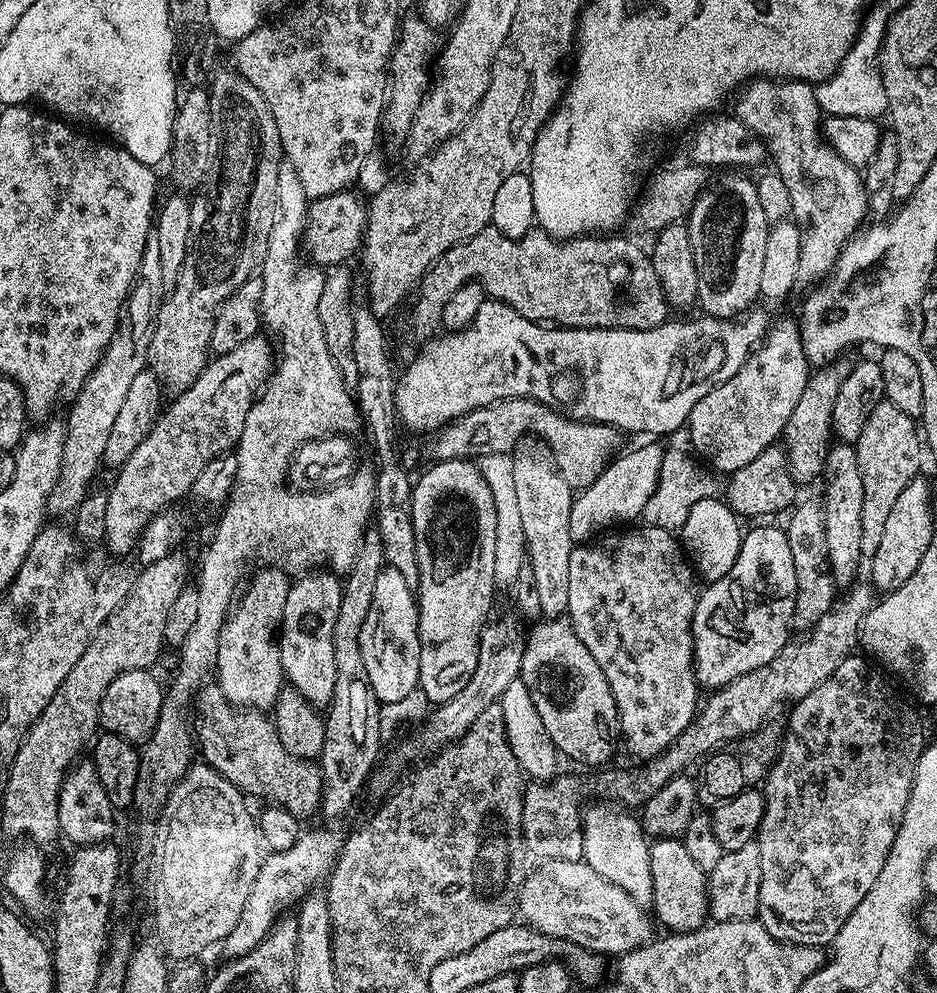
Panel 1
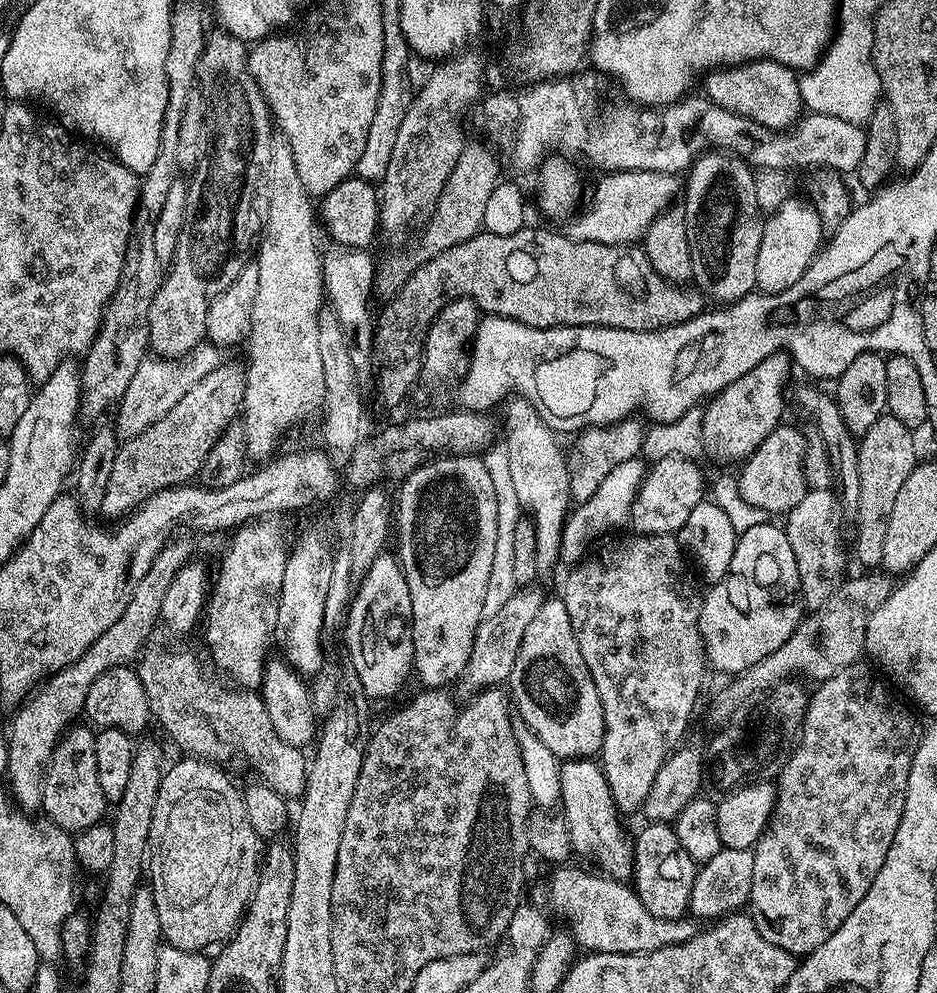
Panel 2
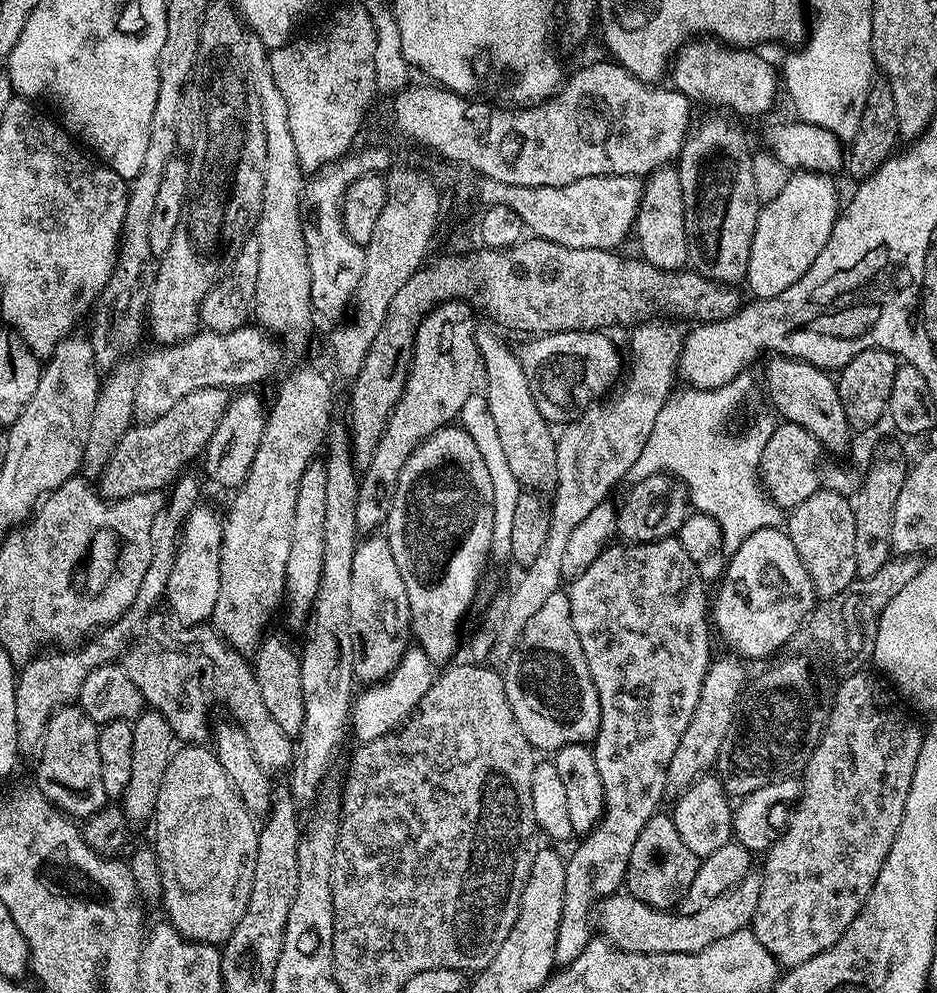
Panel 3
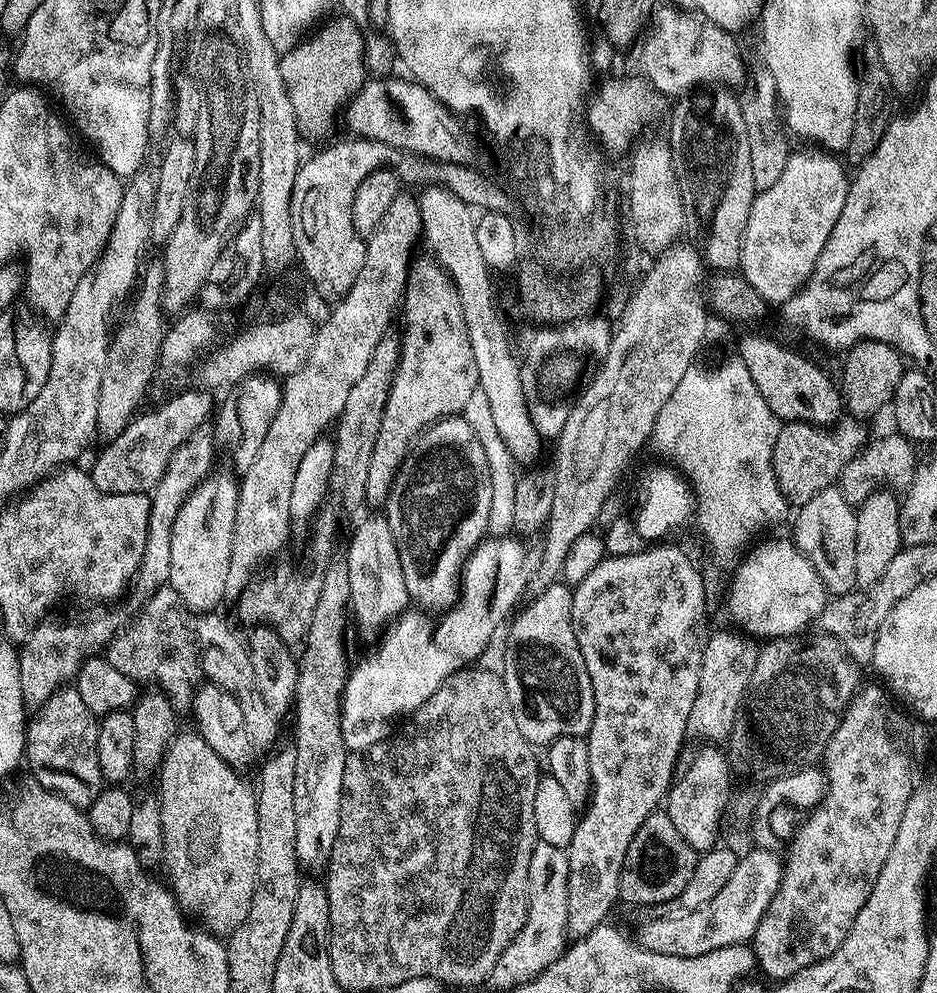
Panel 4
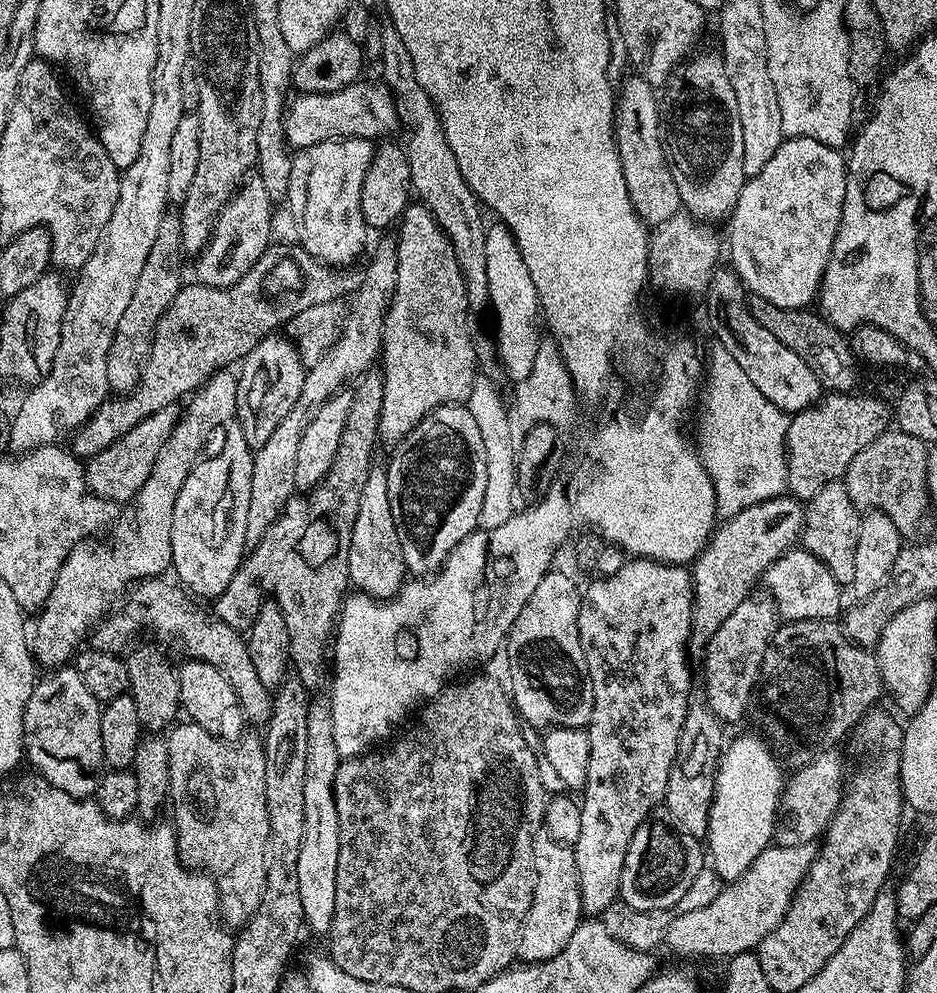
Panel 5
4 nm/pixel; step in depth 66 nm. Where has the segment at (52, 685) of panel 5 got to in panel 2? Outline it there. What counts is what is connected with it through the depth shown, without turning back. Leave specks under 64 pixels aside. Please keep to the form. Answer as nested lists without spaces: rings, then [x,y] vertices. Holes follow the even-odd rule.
[[[73,727],[64,733],[56,746],[51,764],[48,766],[44,782],[42,808],[47,819],[69,834],[86,830],[105,819],[104,811],[109,811],[110,802],[102,794],[98,783],[98,761],[94,755],[96,732],[91,727]]]

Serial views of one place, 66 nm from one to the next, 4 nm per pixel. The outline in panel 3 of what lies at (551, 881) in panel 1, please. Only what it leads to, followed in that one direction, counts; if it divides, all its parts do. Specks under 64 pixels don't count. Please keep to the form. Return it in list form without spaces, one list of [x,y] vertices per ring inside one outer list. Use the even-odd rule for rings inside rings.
[[[750,874],[736,888],[722,894],[702,910],[694,914],[662,908],[651,908],[627,891],[621,890],[599,901],[600,924],[604,927],[603,939],[623,952],[641,952],[642,954],[694,954],[706,950],[710,942],[726,938],[738,930],[749,927],[752,915],[758,906],[760,876]]]

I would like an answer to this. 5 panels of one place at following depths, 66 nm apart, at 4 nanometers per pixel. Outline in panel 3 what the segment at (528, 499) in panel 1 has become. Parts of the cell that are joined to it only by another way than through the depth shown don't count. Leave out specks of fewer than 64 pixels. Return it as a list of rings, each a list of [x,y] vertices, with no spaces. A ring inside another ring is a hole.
[[[480,326],[476,329],[482,380],[483,383],[488,383],[488,389],[484,388],[482,393],[489,404],[490,414],[493,415],[506,463],[514,478],[525,489],[540,494],[551,493],[556,487],[556,436],[553,425],[549,424],[548,419],[541,414],[540,406],[534,402],[534,394],[517,353],[508,349],[507,342],[500,337],[503,335],[495,327],[487,327]]]

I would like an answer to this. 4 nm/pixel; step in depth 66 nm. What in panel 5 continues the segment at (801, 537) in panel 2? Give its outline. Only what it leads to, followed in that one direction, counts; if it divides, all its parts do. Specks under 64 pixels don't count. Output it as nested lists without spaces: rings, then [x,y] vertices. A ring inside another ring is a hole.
[[[842,482],[827,484],[804,504],[802,547],[814,554],[830,570],[832,579],[841,586],[851,585],[854,578],[854,546],[858,546],[858,526],[861,513],[850,502]]]

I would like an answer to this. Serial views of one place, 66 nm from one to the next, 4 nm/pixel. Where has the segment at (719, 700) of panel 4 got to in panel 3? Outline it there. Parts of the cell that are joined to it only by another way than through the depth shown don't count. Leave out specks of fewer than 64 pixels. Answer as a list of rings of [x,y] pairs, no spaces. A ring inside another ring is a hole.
[[[717,655],[706,670],[706,678],[702,682],[702,690],[698,698],[698,706],[694,706],[694,718],[686,726],[686,734],[682,734],[682,742],[678,742],[678,750],[674,750],[674,758],[670,758],[668,767],[668,788],[683,790],[700,779],[713,767],[720,753],[720,747],[737,719],[738,701],[745,687],[745,665],[735,655]]]

